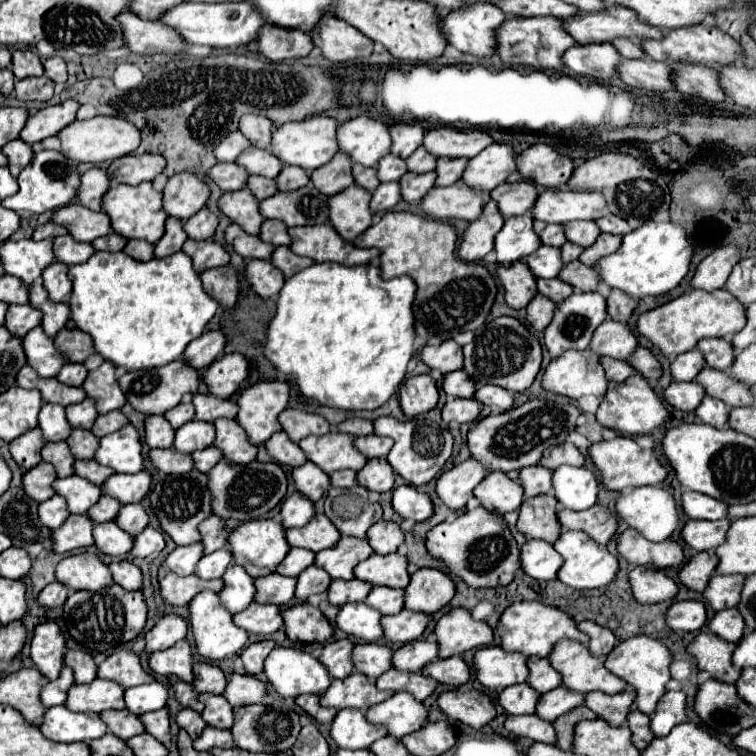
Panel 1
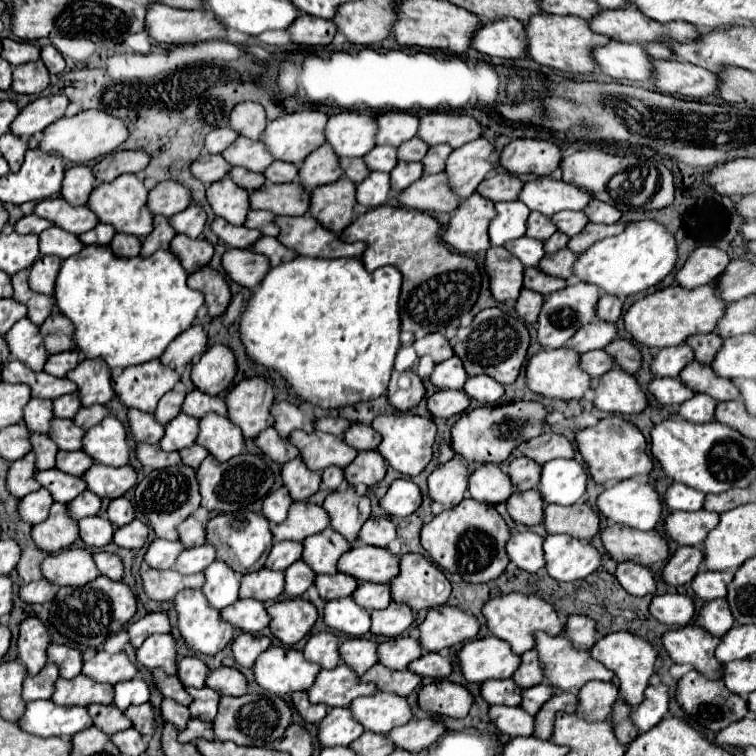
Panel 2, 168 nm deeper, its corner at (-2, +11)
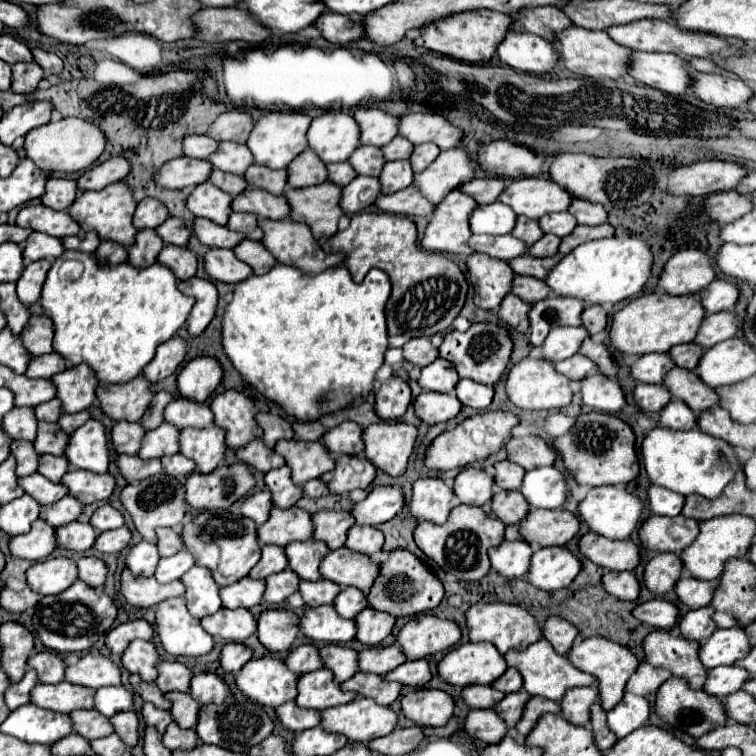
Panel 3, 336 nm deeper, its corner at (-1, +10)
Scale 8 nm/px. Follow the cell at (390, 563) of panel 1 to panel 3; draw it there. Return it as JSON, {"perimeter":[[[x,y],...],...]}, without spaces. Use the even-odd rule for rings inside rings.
{"perimeter":[[[337,549],[323,557],[319,565],[319,573],[323,579],[337,583],[339,587],[357,587],[367,593],[373,577],[377,575],[377,563],[363,553],[353,553],[349,549]]]}

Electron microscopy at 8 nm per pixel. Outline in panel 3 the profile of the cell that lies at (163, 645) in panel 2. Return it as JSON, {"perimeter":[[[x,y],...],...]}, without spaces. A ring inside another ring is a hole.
{"perimeter":[[[135,639],[121,655],[121,663],[129,673],[137,673],[141,681],[155,681],[157,677],[157,649],[151,641]]]}

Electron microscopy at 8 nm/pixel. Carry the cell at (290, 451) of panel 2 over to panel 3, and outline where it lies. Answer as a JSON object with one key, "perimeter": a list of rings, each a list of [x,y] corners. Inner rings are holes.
{"perimeter":[[[253,439],[249,445],[237,449],[235,455],[239,461],[243,461],[245,465],[249,465],[261,473],[267,473],[271,469],[285,465],[285,459],[279,457],[273,449],[265,447],[265,443],[261,439]]]}

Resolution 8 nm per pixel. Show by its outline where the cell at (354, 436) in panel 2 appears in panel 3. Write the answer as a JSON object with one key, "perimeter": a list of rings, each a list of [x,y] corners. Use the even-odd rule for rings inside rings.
{"perimeter":[[[343,421],[341,425],[329,429],[323,433],[321,443],[331,455],[361,455],[363,453],[363,441],[361,441],[363,429],[353,421]]]}

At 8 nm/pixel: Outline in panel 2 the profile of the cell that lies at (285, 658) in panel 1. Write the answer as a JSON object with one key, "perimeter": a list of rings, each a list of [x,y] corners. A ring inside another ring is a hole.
{"perimeter":[[[270,646],[254,664],[256,682],[278,696],[296,690],[310,690],[322,668],[304,658],[302,650],[290,646]]]}

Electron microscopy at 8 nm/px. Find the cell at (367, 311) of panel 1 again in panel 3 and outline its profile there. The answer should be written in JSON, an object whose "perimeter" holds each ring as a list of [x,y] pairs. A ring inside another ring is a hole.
{"perimeter":[[[275,265],[269,273],[265,275],[249,275],[245,281],[235,285],[233,291],[233,299],[231,303],[227,303],[225,313],[223,313],[223,321],[221,321],[221,345],[225,355],[229,357],[229,361],[233,363],[233,367],[241,373],[241,377],[255,387],[267,401],[277,403],[287,417],[293,417],[297,421],[317,421],[323,415],[337,411],[345,405],[349,405],[349,401],[357,395],[367,395],[373,389],[373,381],[375,381],[375,373],[377,369],[383,365],[383,357],[387,351],[387,325],[385,325],[385,303],[389,299],[391,293],[391,281],[389,277],[381,271],[381,269],[371,269],[365,277],[365,281],[361,285],[357,285],[349,271],[345,267],[331,267],[319,275],[313,277],[305,277],[299,269],[287,267],[287,265]]]}

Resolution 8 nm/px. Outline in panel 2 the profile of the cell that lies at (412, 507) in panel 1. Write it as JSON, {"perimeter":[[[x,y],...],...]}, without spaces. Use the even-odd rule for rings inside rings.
{"perimeter":[[[406,478],[394,480],[386,496],[380,500],[380,506],[390,516],[410,516],[412,512],[420,508],[420,504],[422,504],[420,488],[412,480],[406,480]]]}

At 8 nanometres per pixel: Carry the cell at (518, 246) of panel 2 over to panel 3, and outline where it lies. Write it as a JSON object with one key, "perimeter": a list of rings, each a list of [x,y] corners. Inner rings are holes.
{"perimeter":[[[471,235],[467,245],[477,253],[485,253],[485,255],[489,255],[493,259],[501,259],[501,261],[509,261],[513,257],[527,253],[527,247],[521,245],[521,241],[517,241],[513,235],[497,235],[497,237]]]}

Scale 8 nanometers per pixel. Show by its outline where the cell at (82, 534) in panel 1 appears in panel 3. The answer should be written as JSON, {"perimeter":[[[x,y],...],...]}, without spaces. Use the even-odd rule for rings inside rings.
{"perimeter":[[[37,519],[37,521],[33,521],[29,533],[9,539],[9,551],[13,553],[13,557],[27,559],[27,561],[39,561],[39,559],[51,555],[51,551],[55,549],[53,533],[55,533],[53,527],[49,527],[41,519]]]}

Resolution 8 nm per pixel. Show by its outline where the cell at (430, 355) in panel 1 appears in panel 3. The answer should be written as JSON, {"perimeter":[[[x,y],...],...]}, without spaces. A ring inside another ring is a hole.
{"perimeter":[[[417,337],[417,339],[409,339],[405,345],[403,345],[403,355],[409,363],[413,365],[419,365],[419,367],[425,367],[429,365],[431,361],[435,361],[439,357],[437,349],[431,345],[431,341],[427,337]]]}

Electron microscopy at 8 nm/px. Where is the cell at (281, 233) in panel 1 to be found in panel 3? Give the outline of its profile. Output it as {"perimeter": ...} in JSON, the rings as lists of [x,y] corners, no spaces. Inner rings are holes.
{"perimeter":[[[231,213],[225,227],[229,227],[231,231],[241,231],[245,239],[259,241],[263,237],[261,229],[257,229],[257,217],[251,213]]]}

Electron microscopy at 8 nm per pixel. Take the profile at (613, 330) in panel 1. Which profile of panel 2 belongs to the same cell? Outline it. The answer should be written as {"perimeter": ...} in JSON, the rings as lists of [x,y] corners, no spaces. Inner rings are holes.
{"perimeter":[[[594,320],[592,324],[586,324],[586,328],[580,328],[576,332],[568,340],[568,346],[574,348],[576,352],[584,354],[588,350],[606,348],[616,338],[618,338],[616,324],[610,324],[610,322],[604,322],[604,320]]]}

